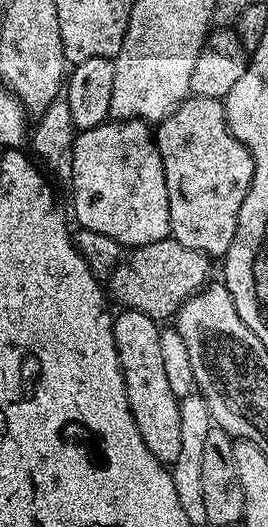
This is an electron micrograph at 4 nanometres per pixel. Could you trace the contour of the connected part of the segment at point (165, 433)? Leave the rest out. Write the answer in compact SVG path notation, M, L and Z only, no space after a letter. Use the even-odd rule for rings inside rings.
M133 310L119 313L114 316L114 337L132 418L140 430L140 438L144 438L144 446L152 450L161 464L172 466L180 455L179 397L172 394L164 371L164 361L160 355L159 321Z

